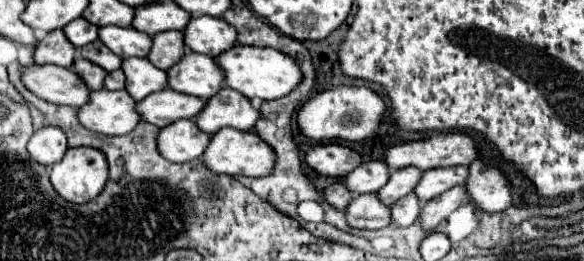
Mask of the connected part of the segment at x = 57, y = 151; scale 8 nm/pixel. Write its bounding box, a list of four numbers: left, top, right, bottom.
[28,126,68,166]

